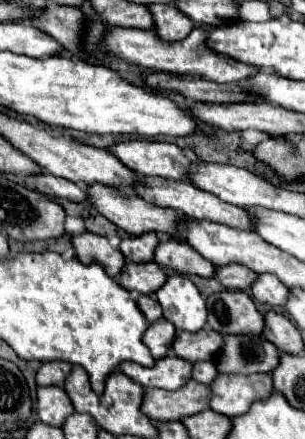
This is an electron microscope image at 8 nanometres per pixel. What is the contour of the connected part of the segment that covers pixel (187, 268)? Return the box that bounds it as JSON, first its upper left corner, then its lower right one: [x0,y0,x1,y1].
[154,240,214,278]

